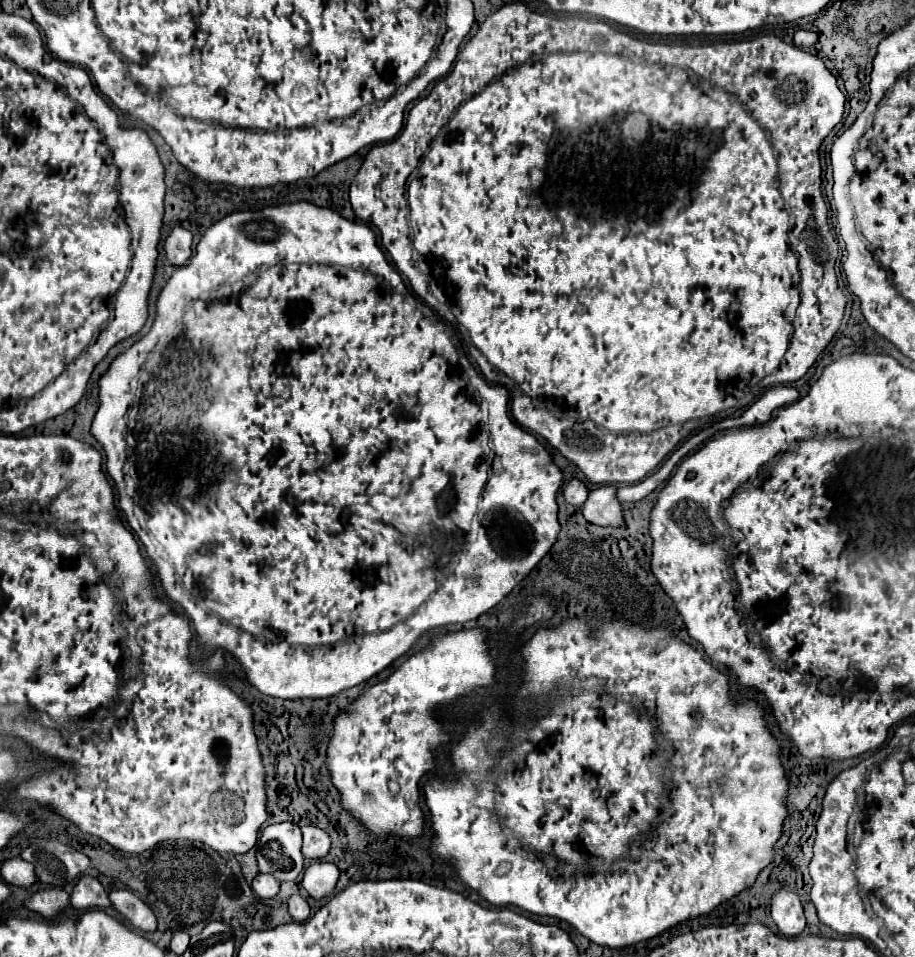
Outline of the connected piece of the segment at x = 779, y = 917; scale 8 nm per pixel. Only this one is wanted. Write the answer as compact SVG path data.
M779 889L771 899L771 917L785 937L797 937L805 929L801 899L795 891Z

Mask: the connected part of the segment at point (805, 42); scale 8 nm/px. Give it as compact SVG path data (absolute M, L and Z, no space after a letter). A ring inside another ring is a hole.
M799 29L799 31L795 33L795 45L799 45L799 47L809 47L809 45L815 45L815 43L817 43L817 39L819 39L819 35L817 35L817 33L813 33L813 31Z

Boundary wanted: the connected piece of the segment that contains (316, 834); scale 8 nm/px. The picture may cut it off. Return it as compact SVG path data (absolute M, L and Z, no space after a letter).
M303 827L303 855L309 859L323 859L329 853L331 839L319 827Z

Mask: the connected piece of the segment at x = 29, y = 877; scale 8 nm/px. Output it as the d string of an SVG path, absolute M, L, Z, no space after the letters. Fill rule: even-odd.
M19 857L5 861L1 867L1 875L9 885L17 885L17 887L25 887L25 889L37 883L35 867L31 867L31 863L27 863Z

